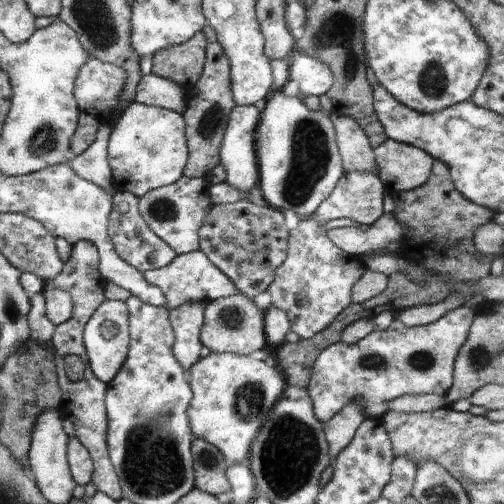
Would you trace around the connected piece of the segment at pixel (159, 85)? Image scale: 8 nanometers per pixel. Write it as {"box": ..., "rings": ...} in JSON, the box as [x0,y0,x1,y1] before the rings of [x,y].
{"box":[135,74,187,114],"rings":[[[156,74],[143,76],[135,101],[148,106],[168,109],[182,114],[187,107],[187,94],[176,82],[160,78]]]}

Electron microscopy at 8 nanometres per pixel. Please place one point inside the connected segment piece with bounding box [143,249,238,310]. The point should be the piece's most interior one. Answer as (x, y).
(189, 277)

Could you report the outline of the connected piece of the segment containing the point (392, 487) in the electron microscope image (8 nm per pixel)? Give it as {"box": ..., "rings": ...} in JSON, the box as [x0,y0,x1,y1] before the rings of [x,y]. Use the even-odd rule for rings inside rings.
{"box":[381,456,416,503],"rings":[[[395,456],[392,462],[391,478],[384,486],[381,497],[390,502],[400,503],[409,496],[414,486],[416,464],[410,456]]]}

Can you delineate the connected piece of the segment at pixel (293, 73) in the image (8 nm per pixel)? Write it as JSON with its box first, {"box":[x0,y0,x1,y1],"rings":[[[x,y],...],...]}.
{"box":[289,48,334,97],"rings":[[[296,48],[291,53],[289,78],[298,83],[302,97],[326,95],[334,82],[326,64]]]}

